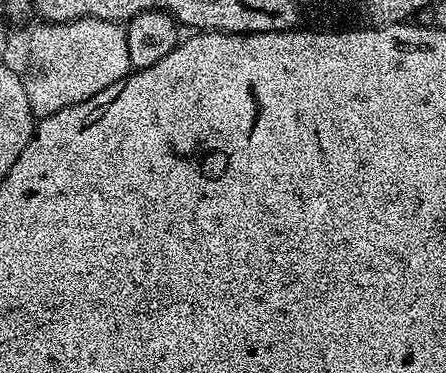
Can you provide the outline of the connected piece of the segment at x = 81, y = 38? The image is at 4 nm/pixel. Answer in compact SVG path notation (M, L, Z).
M99 19L43 22L30 35L30 68L24 71L28 105L38 119L65 107L87 103L96 93L131 74L125 26Z

